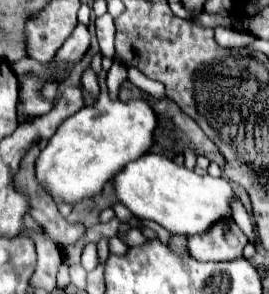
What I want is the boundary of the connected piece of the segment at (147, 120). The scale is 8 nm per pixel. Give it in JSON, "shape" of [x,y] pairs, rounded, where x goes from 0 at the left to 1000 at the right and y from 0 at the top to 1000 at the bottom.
{"shape":[[[346,197],[338,231],[368,265],[375,299],[361,340],[219,429],[204,463],[152,510],[130,558],[138,612],[167,646],[197,660],[212,694],[286,694],[309,673],[368,660],[383,633],[413,612],[413,592],[428,592],[428,578],[442,578],[457,551],[487,551],[487,537],[524,537],[576,497],[591,401],[569,367],[539,340],[450,347],[442,333],[413,333],[390,286],[398,238],[383,238],[375,204]]]}

